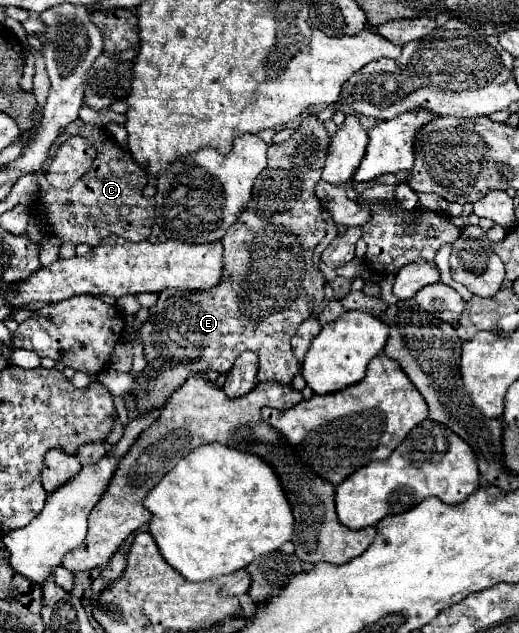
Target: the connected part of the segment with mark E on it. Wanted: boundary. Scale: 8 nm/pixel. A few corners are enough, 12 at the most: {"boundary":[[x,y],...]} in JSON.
{"boundary":[[329,134],[271,144],[223,236],[225,280],[149,308],[151,394],[229,372],[301,372],[289,340],[325,298],[315,184]]}

